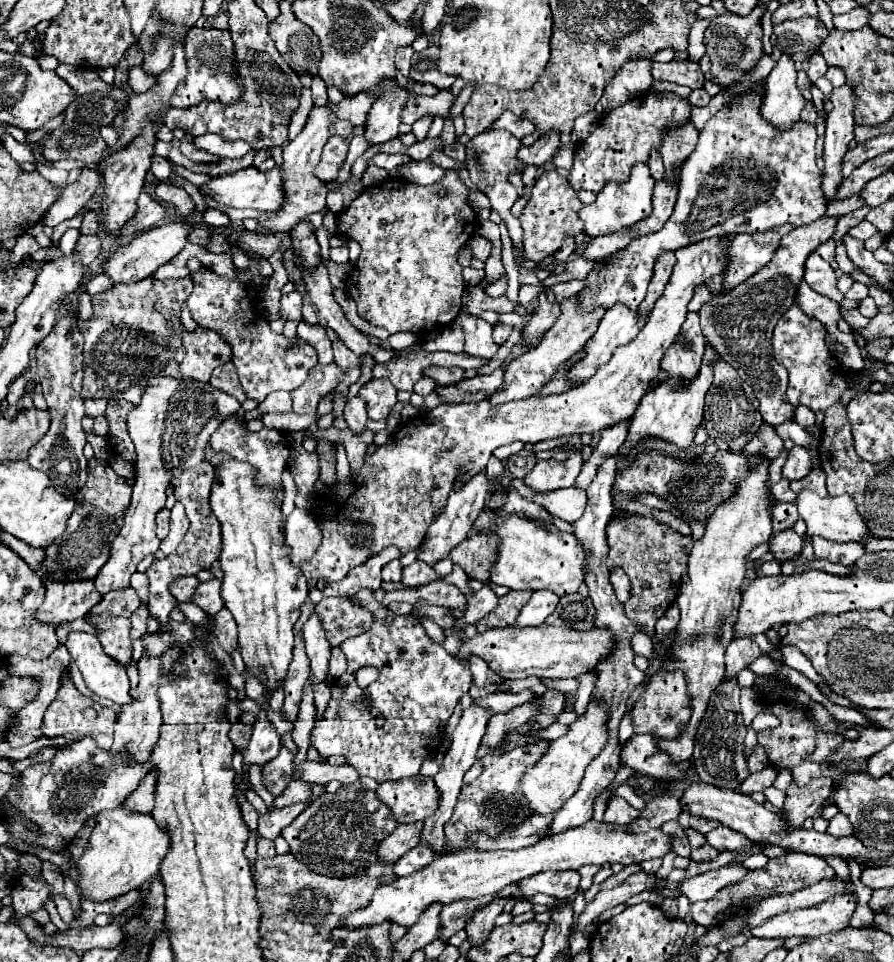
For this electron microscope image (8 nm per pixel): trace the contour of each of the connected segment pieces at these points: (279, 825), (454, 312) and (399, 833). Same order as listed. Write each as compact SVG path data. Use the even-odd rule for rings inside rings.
M296 803L296 805L288 805L288 807L282 807L282 809L276 809L276 811L270 811L266 815L260 817L258 821L258 835L264 837L264 839L276 839L280 835L280 831L290 825L298 813L302 813L302 809L306 807L308 803Z
M446 171L442 181L432 187L390 179L382 185L364 189L364 193L360 193L346 211L336 215L336 233L358 241L362 247L360 259L350 273L346 287L358 305L358 315L364 321L384 327L390 333L410 331L420 335L448 325L458 317L466 287L462 279L462 265L458 263L458 251L474 235L476 225L474 209L468 205L468 191L470 189L454 171ZM442 189L446 195L438 195Z
M410 823L410 825L398 825L380 845L378 859L384 863L396 863L404 853L408 853L412 847L420 841L420 829L422 823Z

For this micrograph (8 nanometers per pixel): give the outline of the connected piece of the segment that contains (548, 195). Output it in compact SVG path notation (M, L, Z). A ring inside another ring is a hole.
M546 171L540 179L536 179L536 183L532 187L530 203L526 205L526 209L520 215L520 223L524 229L526 257L532 261L542 261L560 249L566 235L572 235L572 237L578 235L584 225L578 217L578 211L582 207L584 205L580 203L576 191L556 171Z

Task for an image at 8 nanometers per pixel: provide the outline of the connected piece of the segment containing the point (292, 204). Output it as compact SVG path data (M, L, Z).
M314 107L308 115L308 121L302 129L302 133L282 149L282 169L284 169L284 209L278 209L276 213L262 213L258 217L258 235L270 235L270 233L288 233L300 219L306 219L310 213L318 213L326 207L326 195L328 187L314 177L314 167L320 161L322 147L326 145L330 133L328 127L336 119L336 115L328 107Z

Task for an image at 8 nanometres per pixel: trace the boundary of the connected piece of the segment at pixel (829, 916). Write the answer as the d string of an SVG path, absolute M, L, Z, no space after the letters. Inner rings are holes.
M836 895L832 897L832 901L826 901L822 905L816 907L808 907L808 909L800 909L800 911L788 911L788 913L778 913L776 917L770 917L768 921L760 923L758 927L754 927L750 933L754 937L766 937L766 939L776 939L776 937L820 937L824 933L832 933L832 931L842 931L848 923L850 917L856 909L856 895Z

